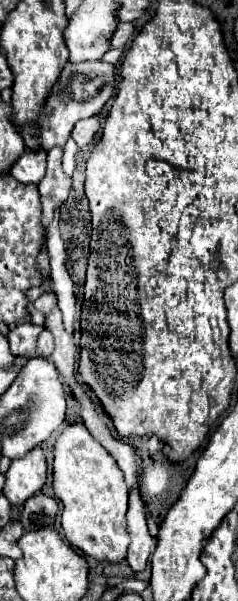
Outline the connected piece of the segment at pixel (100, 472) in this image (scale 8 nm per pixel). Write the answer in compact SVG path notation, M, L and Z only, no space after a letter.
M83 422L67 424L55 442L53 492L63 502L61 526L71 544L101 562L125 558L129 546L125 530L129 488L115 458L91 436Z

